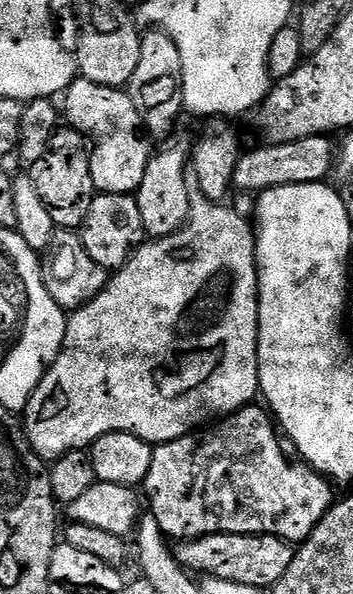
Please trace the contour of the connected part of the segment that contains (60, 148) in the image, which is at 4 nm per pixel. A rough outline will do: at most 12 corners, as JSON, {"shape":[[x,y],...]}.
{"shape":[[57,128],[34,166],[60,229],[79,230],[98,190],[88,138]]}

